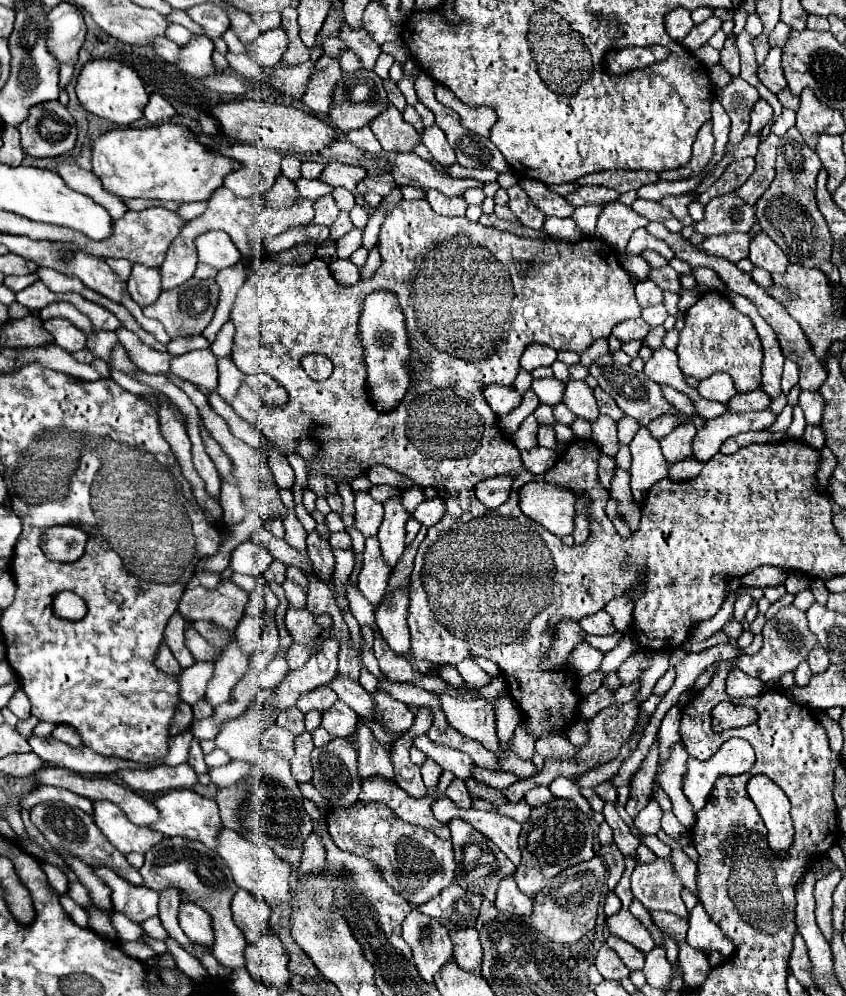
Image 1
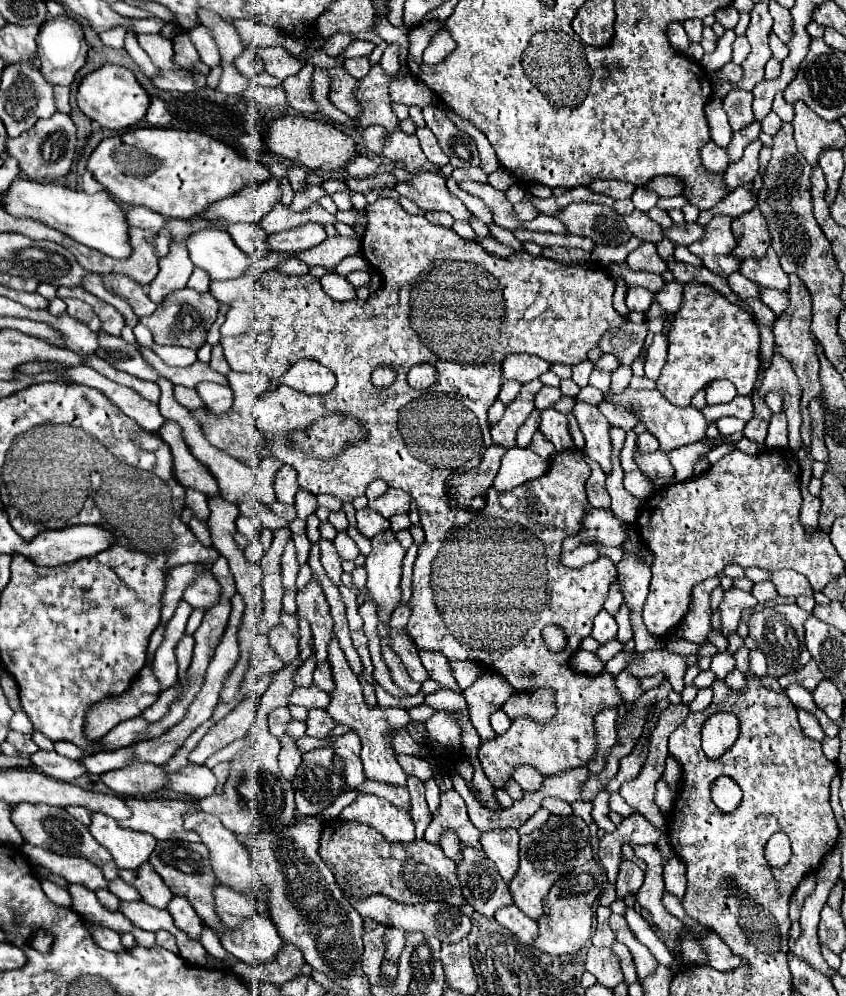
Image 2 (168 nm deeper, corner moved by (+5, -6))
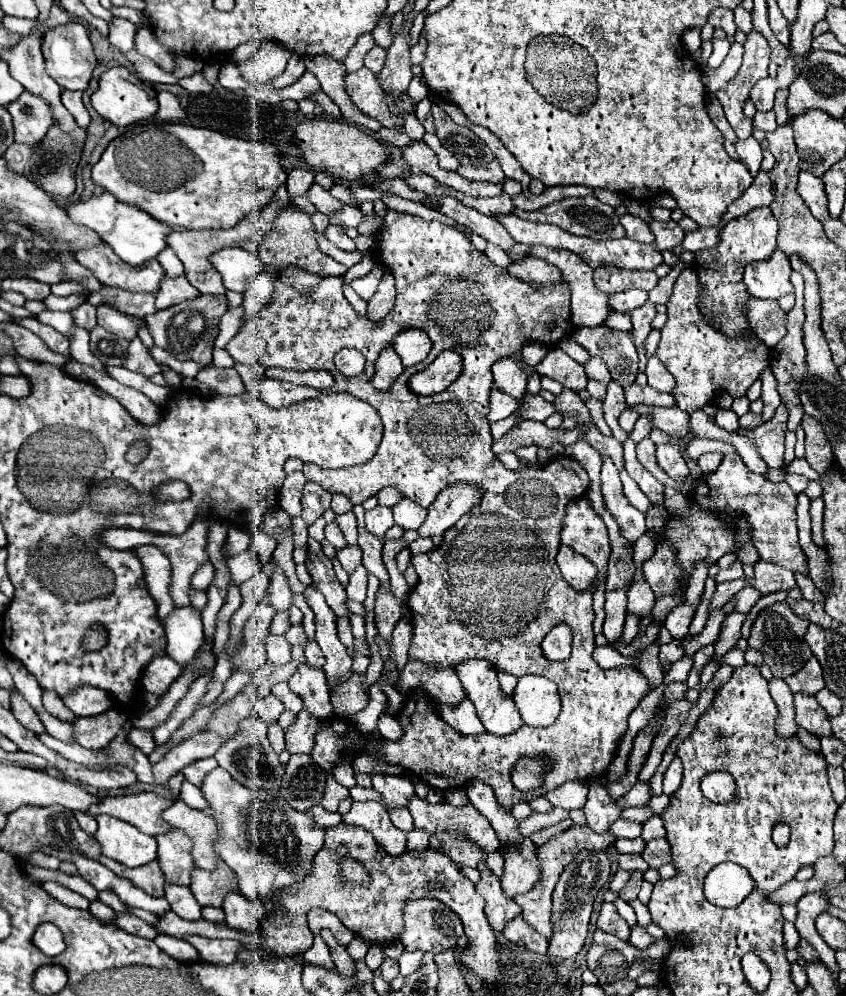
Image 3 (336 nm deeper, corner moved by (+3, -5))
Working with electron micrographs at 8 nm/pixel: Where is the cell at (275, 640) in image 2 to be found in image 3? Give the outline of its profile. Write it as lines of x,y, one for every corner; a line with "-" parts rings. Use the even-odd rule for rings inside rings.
269,635
265,645
267,645
267,663
283,665
283,663
291,661
291,645
287,643
285,637

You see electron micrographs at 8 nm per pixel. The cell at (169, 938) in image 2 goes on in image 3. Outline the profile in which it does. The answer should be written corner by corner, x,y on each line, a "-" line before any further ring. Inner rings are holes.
157,935
157,939
153,939
167,955
171,955
173,959
179,959
179,963
189,963
189,961
199,961
199,953
193,945
189,945
187,941
177,941
175,937
169,935

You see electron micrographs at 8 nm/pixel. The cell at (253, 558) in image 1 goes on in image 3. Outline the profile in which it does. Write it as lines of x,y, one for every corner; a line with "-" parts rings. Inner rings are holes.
247,549
235,557
227,557
227,563
229,563
229,571
233,571
235,585
241,585
245,579
249,579
261,571
261,563
257,561
253,549

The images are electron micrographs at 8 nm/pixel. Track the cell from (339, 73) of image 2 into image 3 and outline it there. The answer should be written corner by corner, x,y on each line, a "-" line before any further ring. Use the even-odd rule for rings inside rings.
365,67
345,75
345,91
363,115
377,119
383,127
395,127
397,123
403,123
401,115
405,111
415,111
415,105
407,95
403,95
401,99
385,95
381,91
381,85
377,83
377,77

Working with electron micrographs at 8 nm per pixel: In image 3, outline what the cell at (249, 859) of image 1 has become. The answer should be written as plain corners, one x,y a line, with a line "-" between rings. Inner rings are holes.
181,799
163,811
163,819
167,819
171,827
183,829
193,839
193,859
197,867
213,871
215,863
219,861
219,855
215,853
215,843
219,839
215,819
199,809
181,803

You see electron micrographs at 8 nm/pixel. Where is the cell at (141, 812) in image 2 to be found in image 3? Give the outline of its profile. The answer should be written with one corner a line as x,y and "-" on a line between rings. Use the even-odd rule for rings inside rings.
137,793
137,795
125,795
125,797
105,797
93,811
91,815
107,813
115,819
127,821
141,829
143,833
157,837
163,833
169,833
173,827
165,823
161,813
173,805
171,799
165,799
155,793

